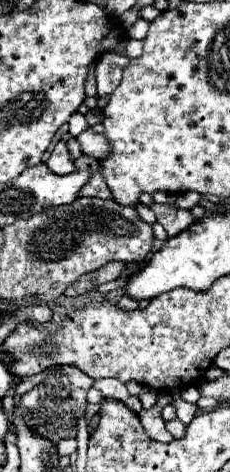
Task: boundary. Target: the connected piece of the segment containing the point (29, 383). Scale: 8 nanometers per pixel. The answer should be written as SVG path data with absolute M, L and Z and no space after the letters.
M58 365L44 369L38 375L32 375L28 379L22 379L16 387L16 407L20 415L24 417L26 425L42 439L48 439L52 443L58 443L68 437L76 437L76 425L78 415L86 409L86 393L92 387L94 377L86 375L74 365Z

